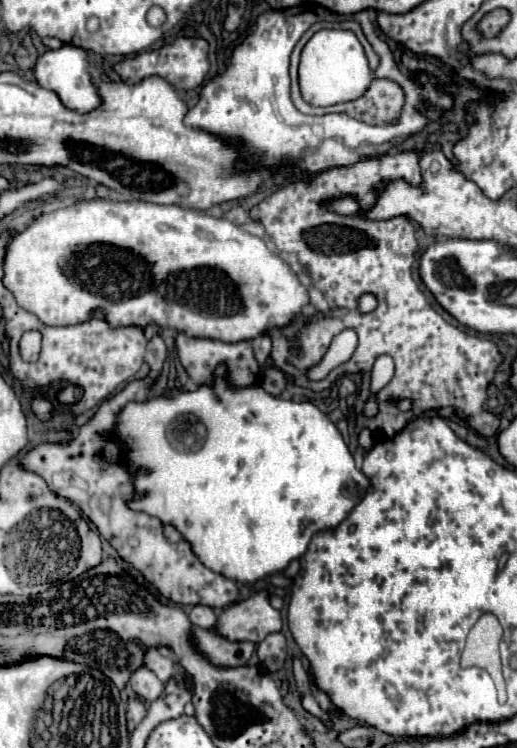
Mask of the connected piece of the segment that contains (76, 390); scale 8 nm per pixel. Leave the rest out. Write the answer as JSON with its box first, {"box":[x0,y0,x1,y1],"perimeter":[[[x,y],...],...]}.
{"box":[57,384,83,406],"perimeter":[[[67,384],[65,388],[61,388],[59,392],[57,392],[57,402],[59,404],[65,404],[65,406],[69,406],[69,404],[75,404],[75,402],[79,402],[79,398],[83,396],[83,388],[79,388],[79,386],[75,386],[75,384]]]}

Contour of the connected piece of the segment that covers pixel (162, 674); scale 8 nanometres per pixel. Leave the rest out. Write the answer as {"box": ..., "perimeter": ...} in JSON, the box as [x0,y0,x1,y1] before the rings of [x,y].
{"box":[143,648,181,682],"perimeter":[[[145,648],[145,658],[143,658],[145,666],[155,672],[155,676],[161,680],[161,682],[167,682],[171,676],[179,674],[181,668],[175,666],[175,660],[173,658],[165,658],[159,654],[157,648]]]}

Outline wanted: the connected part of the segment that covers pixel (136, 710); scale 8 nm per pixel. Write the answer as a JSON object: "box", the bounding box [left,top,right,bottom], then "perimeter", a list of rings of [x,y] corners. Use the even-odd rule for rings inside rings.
{"box":[127,698,147,732],"perimeter":[[[129,698],[127,700],[127,730],[133,732],[135,726],[145,718],[147,708],[139,698]]]}

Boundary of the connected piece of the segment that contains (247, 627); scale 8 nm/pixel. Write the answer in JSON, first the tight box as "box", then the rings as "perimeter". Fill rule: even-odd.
{"box":[215,592,281,644],"perimeter":[[[257,592],[247,600],[227,606],[215,622],[215,634],[231,642],[259,644],[267,634],[281,630],[281,614],[271,608],[269,596]]]}

